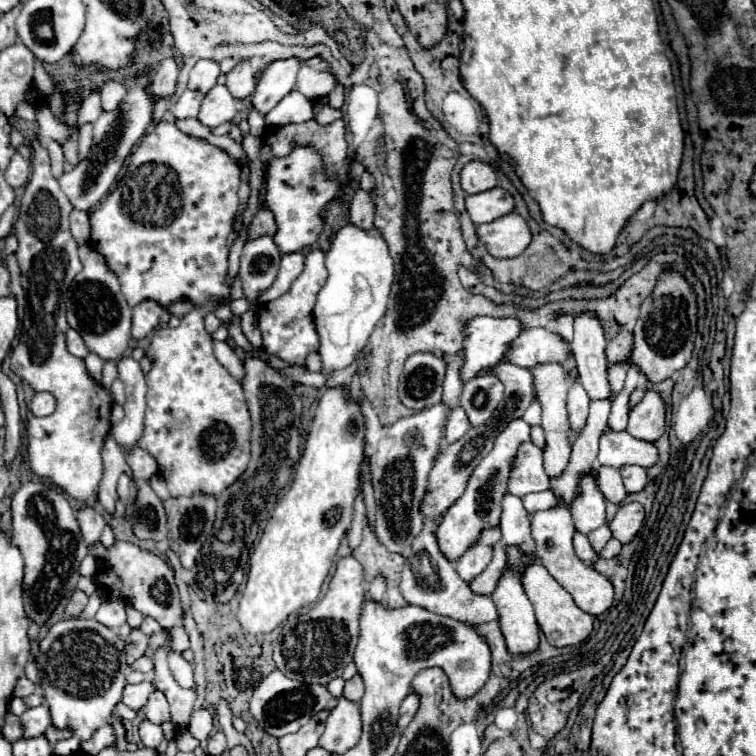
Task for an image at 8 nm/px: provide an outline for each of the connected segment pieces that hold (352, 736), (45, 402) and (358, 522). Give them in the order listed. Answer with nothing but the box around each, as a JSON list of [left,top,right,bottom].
[[319,696,361,754],[31,392,57,416],[348,492,368,549]]

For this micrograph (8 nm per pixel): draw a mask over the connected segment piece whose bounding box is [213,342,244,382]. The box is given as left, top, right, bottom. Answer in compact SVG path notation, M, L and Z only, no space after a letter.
M215 342L213 344L213 352L215 358L223 364L229 373L239 382L244 378L244 369L236 354L231 350L231 346L227 342Z

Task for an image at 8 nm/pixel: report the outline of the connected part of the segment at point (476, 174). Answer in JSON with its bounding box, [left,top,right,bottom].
[461,162,499,194]

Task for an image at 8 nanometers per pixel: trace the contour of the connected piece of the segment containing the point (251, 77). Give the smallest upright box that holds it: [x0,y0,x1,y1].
[227,60,255,98]

